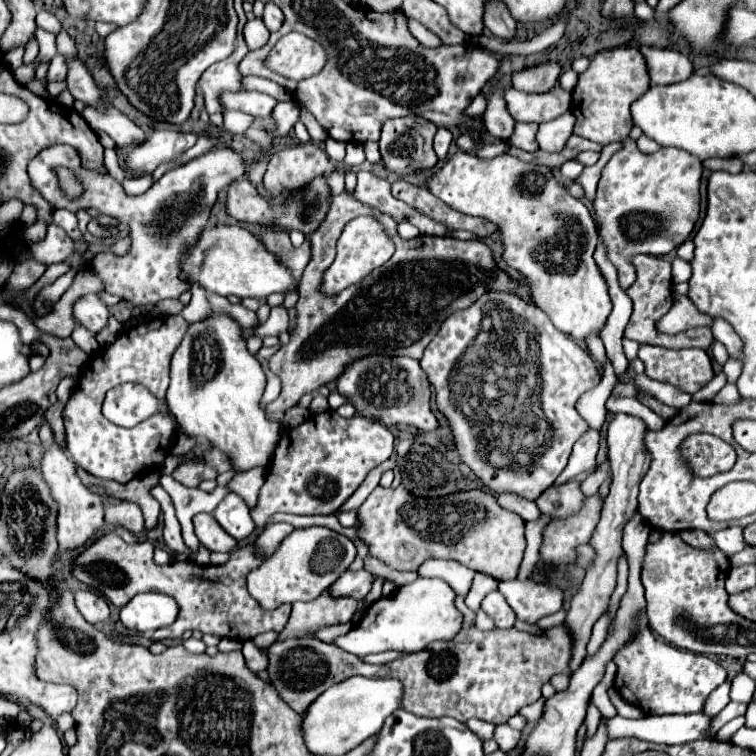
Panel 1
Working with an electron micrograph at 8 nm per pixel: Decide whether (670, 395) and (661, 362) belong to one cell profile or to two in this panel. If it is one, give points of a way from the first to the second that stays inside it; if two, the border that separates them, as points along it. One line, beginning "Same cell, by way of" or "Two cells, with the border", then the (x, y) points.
Two cells, with the border (643, 373), (654, 381), (669, 383), (674, 385), (674, 387), (678, 387), (680, 391), (692, 395)

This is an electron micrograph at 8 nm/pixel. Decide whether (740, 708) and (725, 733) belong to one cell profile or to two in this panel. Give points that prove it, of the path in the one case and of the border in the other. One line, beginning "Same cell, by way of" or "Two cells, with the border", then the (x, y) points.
Two cells, with the border (715, 733), (718, 732), (729, 721), (738, 718), (739, 716), (745, 716)

